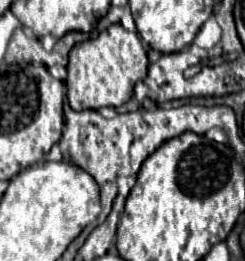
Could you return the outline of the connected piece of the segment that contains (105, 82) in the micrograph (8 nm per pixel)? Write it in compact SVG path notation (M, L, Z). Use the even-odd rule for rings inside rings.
M120 24L110 26L98 38L86 40L70 52L66 96L74 110L100 110L104 106L118 108L134 94L134 84L146 78L148 56L138 34L124 30Z

